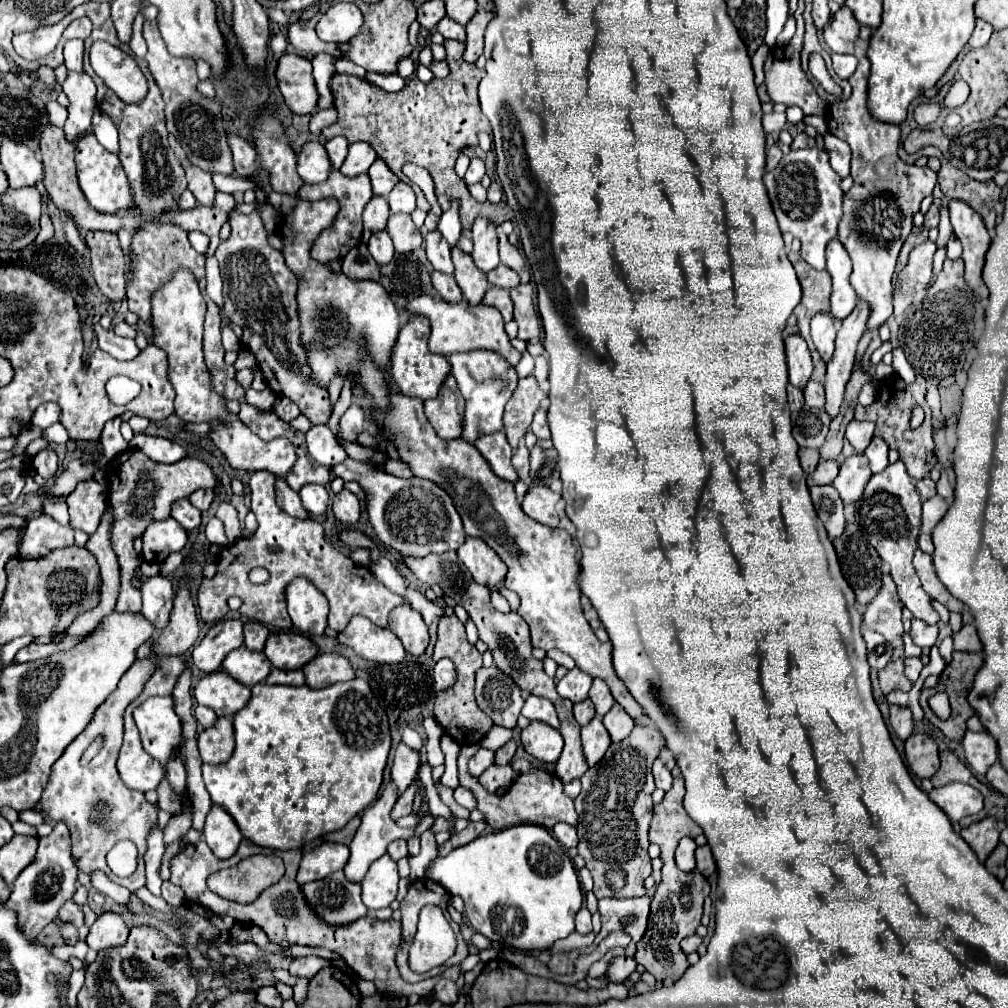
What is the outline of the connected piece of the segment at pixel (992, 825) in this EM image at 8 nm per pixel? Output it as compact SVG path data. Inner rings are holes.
M986 818L986 820L970 824L960 834L968 842L968 846L974 850L974 854L978 856L978 860L984 862L988 858L988 854L998 846L1000 832L1004 828L1006 828L1006 822L994 820L994 818Z

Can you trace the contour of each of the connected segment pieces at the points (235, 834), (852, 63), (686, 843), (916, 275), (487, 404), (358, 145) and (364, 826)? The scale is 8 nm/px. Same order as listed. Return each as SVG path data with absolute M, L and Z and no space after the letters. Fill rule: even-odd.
M212 806L204 824L204 842L218 858L230 858L242 840L242 832L236 828L236 820L220 806Z
M832 54L834 72L840 78L850 78L858 66L858 58L854 54Z
M682 838L680 840L680 844L676 848L676 864L678 864L680 870L684 870L684 872L696 870L694 850L696 850L696 842L692 838Z
M922 242L918 244L908 258L906 268L898 274L896 286L894 286L894 316L902 314L914 296L922 292L932 276L932 256L936 252L934 242Z
M488 350L452 354L450 366L452 366L452 376L456 378L458 388L466 400L462 438L466 442L474 442L478 436L502 430L502 412L504 412L508 396L498 396L498 394L506 384L510 384L510 386L516 384L518 376L516 376L514 368L508 366L502 356L498 356L496 352L488 352Z
M354 142L348 148L348 156L344 160L344 164L340 166L340 172L344 176L358 176L368 172L368 168L372 166L372 162L376 160L376 152L372 150L372 146L368 142Z
M390 782L390 784L384 788L382 796L380 796L372 806L368 806L368 808L362 812L362 824L360 824L360 828L358 828L356 834L354 834L354 840L352 840L352 844L350 844L350 858L348 858L348 864L344 866L344 874L346 874L348 880L352 880L352 882L356 882L356 884L362 882L364 874L368 872L368 866L370 866L374 860L378 860L380 856L386 854L386 848L388 848L388 844L390 844L392 840L398 840L398 838L408 840L408 838L412 838L416 832L422 834L424 830L428 830L428 828L433 825L434 819L431 815L428 815L421 820L421 823L418 823L413 828L400 828L400 826L396 826L396 822L390 818L390 812L392 812L394 802L396 802L396 786Z

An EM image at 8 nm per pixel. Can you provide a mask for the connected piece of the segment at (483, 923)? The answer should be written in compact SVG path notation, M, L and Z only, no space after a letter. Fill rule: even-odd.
M520 824L478 836L466 846L452 850L448 856L436 856L426 866L426 878L440 882L452 896L460 896L464 900L464 912L476 932L514 950L544 950L556 940L566 938L574 932L574 916L582 906L580 882L572 860L546 828L534 824Z

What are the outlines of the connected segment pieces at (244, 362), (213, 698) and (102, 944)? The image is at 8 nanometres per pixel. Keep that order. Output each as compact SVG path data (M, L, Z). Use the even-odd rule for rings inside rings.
M240 348L238 350L238 360L234 362L234 368L236 370L244 370L244 368L252 368L254 364L256 364L254 354L250 350L246 350L246 348Z
M212 672L204 676L194 688L198 704L212 708L218 716L234 718L234 714L248 702L250 688L234 680L228 672Z
M106 910L90 926L90 934L86 942L92 950L104 950L104 948L122 946L126 938L128 938L128 926L124 918L112 910Z

